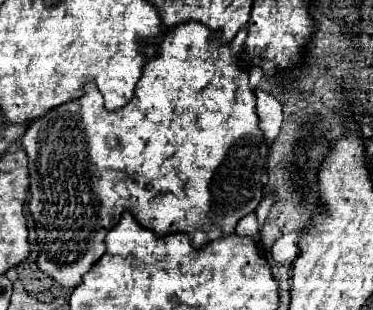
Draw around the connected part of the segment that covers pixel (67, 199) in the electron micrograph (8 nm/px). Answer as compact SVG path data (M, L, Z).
M186 22L178 24L176 28L168 30L164 36L164 42L158 46L158 56L150 58L144 68L142 68L142 78L136 84L134 98L120 110L116 112L106 112L104 110L104 98L102 94L94 88L94 84L86 84L84 96L62 104L48 112L46 116L34 120L26 134L22 136L22 148L26 150L28 156L28 168L30 168L30 200L28 200L28 210L34 218L34 228L36 228L36 242L38 242L38 270L56 280L62 288L76 288L82 284L82 276L100 260L104 252L104 238L106 234L118 224L122 212L130 212L142 228L152 230L158 236L168 236L168 234L188 234L190 244L194 248L204 248L206 244L234 234L236 224L242 216L250 214L256 210L256 206L262 200L262 188L266 182L266 158L268 158L268 146L264 144L264 134L258 128L258 116L256 116L256 96L248 88L248 70L246 62L240 58L240 54L230 52L228 44L220 44L218 34L210 32L204 24L196 22Z

